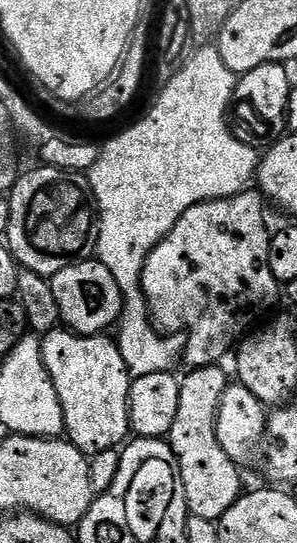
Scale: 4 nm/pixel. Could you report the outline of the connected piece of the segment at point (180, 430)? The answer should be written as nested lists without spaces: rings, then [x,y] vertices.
[[[222,365],[197,366],[191,375],[180,381],[181,404],[177,404],[177,420],[169,435],[171,450],[179,465],[179,479],[187,497],[187,509],[191,514],[202,518],[218,520],[244,493],[245,487],[239,479],[240,467],[221,448],[217,440],[217,416],[221,396],[229,385],[227,374]]]

